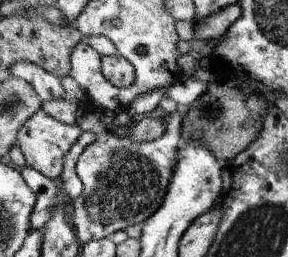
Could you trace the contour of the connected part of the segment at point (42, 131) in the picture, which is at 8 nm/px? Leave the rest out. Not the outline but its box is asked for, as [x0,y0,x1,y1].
[17,110,84,179]

